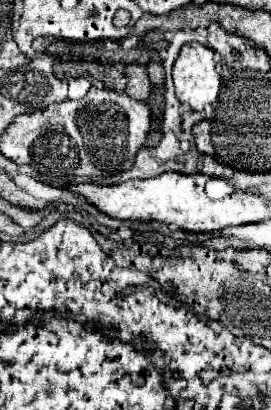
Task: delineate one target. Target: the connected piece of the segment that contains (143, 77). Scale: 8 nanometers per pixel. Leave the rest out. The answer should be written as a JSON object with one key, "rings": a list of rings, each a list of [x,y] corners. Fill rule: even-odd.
{"rings":[[[126,65],[124,75],[126,75],[126,79],[128,79],[126,95],[130,95],[130,97],[134,97],[134,99],[146,101],[148,95],[150,95],[150,89],[152,89],[152,83],[150,83],[150,79],[148,79],[146,67],[142,67],[142,65]]]}

